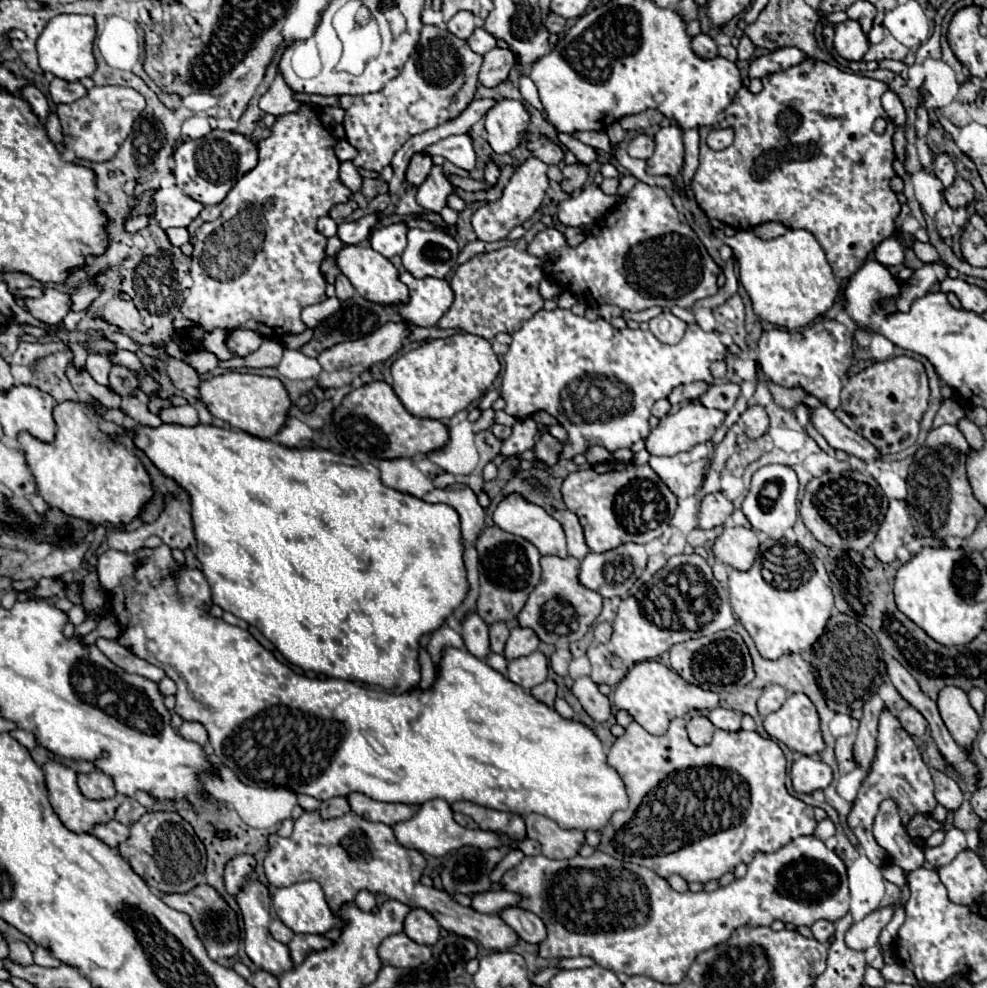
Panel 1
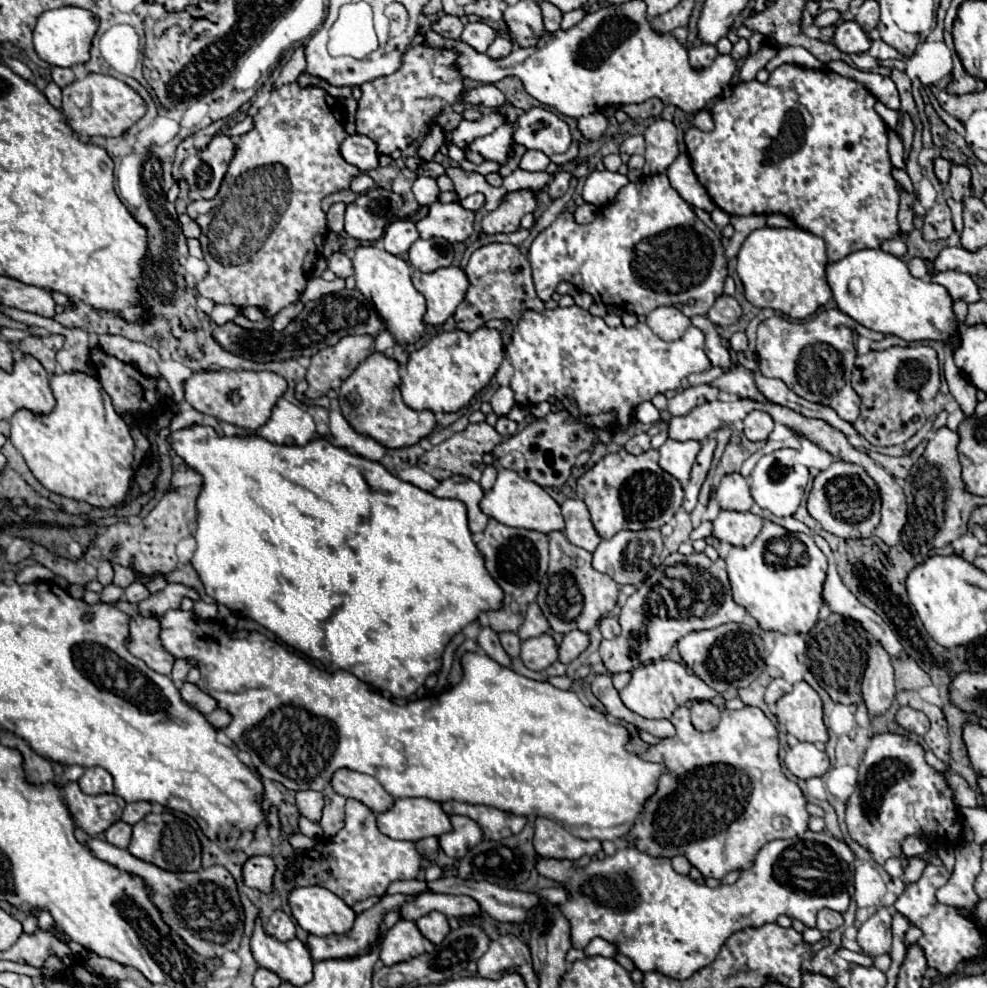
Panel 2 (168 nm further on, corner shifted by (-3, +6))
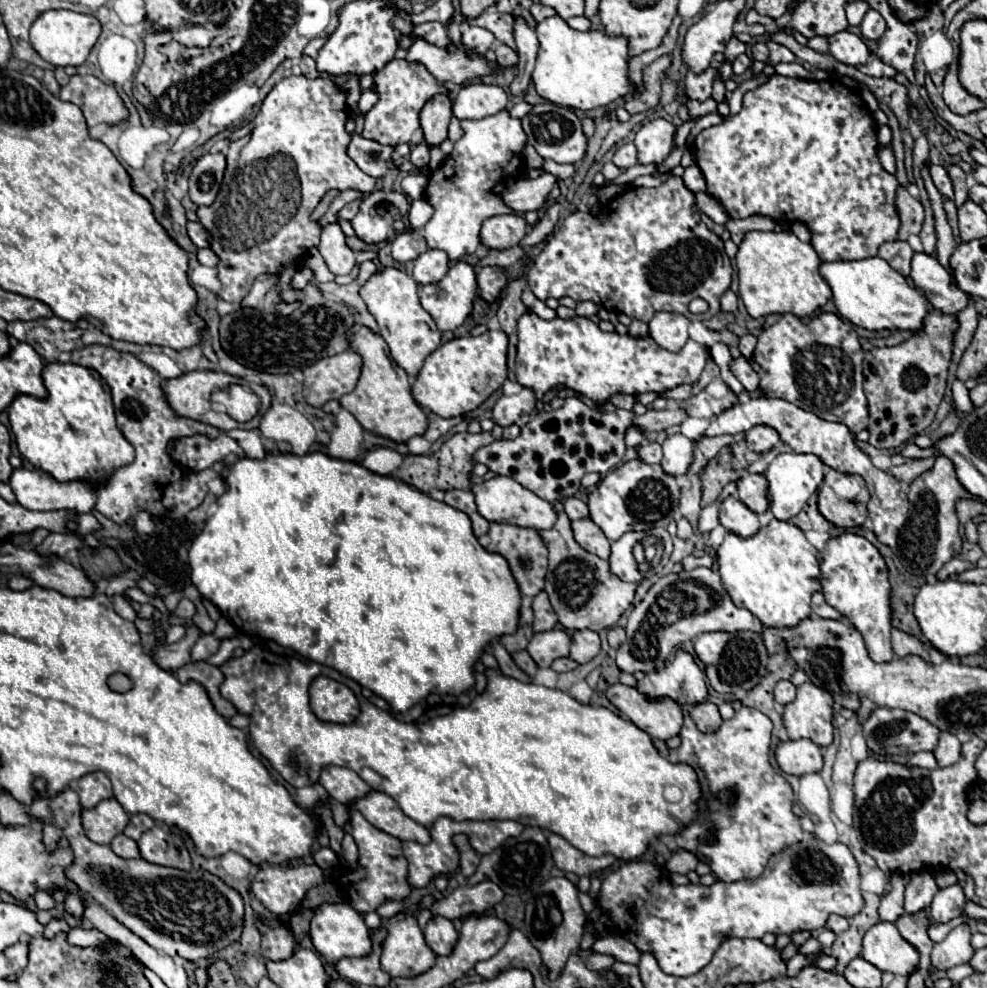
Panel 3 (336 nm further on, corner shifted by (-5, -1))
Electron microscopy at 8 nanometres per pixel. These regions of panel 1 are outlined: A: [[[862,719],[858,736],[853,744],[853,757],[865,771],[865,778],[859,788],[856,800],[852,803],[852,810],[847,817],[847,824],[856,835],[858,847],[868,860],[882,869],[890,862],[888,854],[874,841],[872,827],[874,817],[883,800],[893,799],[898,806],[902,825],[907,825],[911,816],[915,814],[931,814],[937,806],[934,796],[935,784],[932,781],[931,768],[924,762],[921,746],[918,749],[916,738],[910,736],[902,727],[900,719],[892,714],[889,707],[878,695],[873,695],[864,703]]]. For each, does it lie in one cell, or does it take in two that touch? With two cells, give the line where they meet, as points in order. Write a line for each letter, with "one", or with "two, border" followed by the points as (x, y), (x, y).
A: two, border (885, 707), (878, 716), (875, 754), (871, 766), (866, 772)

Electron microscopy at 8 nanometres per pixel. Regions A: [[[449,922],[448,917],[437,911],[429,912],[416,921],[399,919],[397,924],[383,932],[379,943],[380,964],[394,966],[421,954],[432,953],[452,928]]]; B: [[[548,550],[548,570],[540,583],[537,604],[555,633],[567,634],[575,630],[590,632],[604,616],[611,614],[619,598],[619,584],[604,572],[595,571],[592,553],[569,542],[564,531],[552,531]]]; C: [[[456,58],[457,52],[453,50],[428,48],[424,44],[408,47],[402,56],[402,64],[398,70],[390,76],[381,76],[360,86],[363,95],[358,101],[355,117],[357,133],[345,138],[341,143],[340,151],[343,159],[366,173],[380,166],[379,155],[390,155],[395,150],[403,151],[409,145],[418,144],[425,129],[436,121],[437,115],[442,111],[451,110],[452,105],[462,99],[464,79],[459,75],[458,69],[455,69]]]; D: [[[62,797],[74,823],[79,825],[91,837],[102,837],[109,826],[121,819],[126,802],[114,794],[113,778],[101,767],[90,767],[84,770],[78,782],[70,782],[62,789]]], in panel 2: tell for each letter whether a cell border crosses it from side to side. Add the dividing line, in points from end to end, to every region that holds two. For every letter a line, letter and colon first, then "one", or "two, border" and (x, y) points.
A: two, border (416, 921), (416, 927), (435, 945)
B: one
C: two, border (357, 133), (363, 133), (373, 140), (377, 146), (378, 155)
D: two, border (78, 782), (78, 787), (84, 793), (113, 793)

